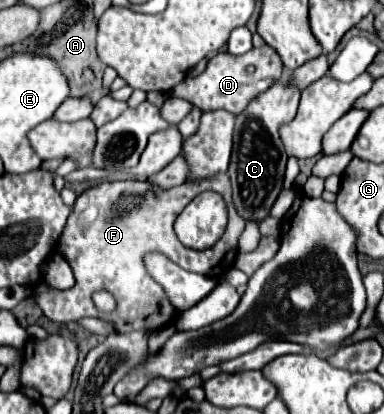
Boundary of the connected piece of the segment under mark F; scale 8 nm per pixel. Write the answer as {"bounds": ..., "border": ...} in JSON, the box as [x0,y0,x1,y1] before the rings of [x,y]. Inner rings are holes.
{"bounds":[38,173,246,333],"border":[[[216,173],[208,179],[188,181],[180,187],[170,189],[162,189],[150,181],[138,179],[100,183],[98,187],[84,191],[76,199],[76,205],[60,237],[60,243],[66,245],[66,261],[74,271],[76,285],[68,291],[52,289],[46,283],[38,285],[38,305],[42,307],[44,315],[54,323],[70,323],[78,321],[80,317],[98,317],[112,323],[118,333],[132,333],[140,329],[158,331],[175,318],[176,309],[168,301],[164,289],[152,277],[148,277],[144,255],[156,251],[166,255],[170,261],[186,271],[194,271],[211,278],[222,277],[234,267],[238,239],[244,231],[244,225],[246,221],[238,217],[232,205],[228,173]],[[208,189],[224,197],[228,207],[228,227],[224,237],[218,239],[216,245],[206,251],[194,251],[178,241],[174,233],[174,221],[182,213],[184,205],[188,205],[198,193]],[[98,289],[106,289],[114,297],[118,297],[118,309],[114,313],[104,315],[94,307],[92,293]]]}

